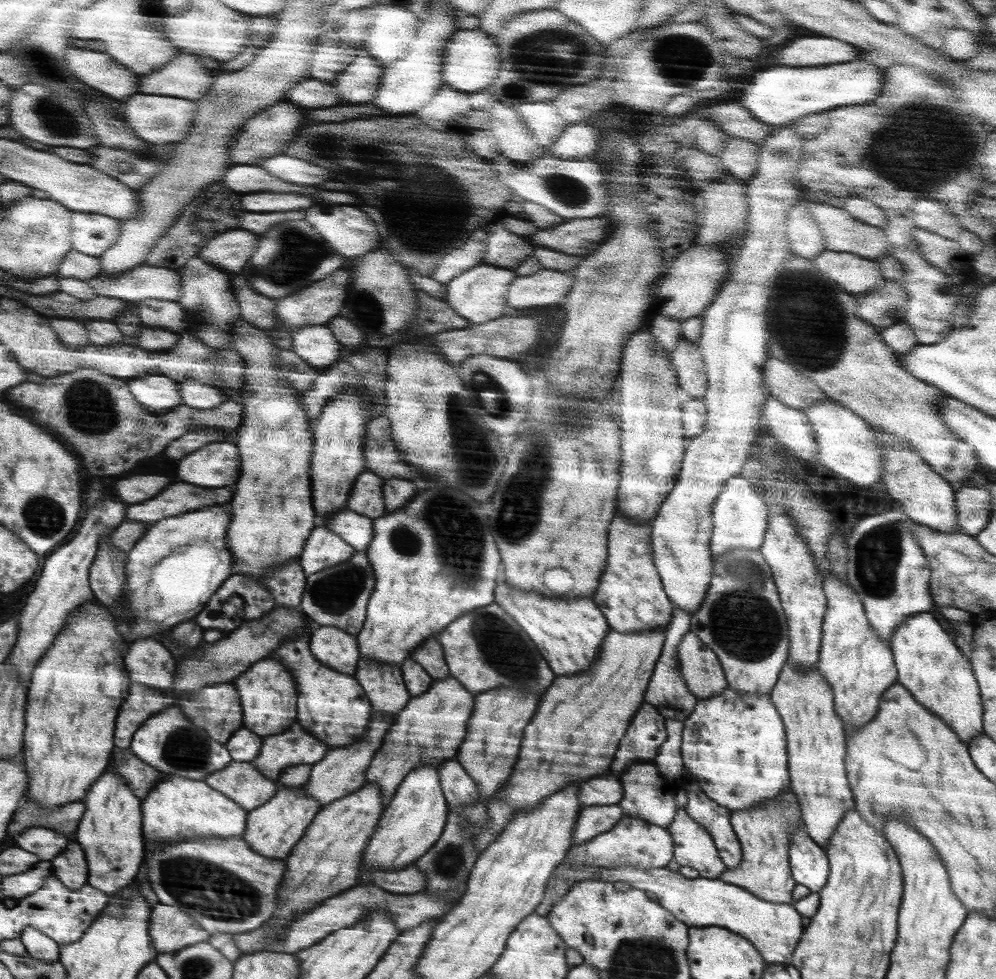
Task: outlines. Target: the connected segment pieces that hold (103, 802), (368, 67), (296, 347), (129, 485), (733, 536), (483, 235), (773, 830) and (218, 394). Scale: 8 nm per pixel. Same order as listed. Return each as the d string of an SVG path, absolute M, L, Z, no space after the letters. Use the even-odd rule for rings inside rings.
M111 765L104 776L92 785L84 800L88 811L75 837L87 850L91 869L91 886L116 896L133 885L147 860L147 841L144 830L144 800L128 785L127 778Z
M362 50L332 85L347 104L370 103L379 92L383 74L383 63Z
M326 325L302 326L292 331L291 350L313 367L328 368L339 360L342 344Z
M144 474L144 476L132 476L128 480L122 480L120 486L116 488L116 493L130 504L143 503L162 494L172 484L174 480L168 474Z
M736 475L723 486L714 506L714 532L711 534L711 550L716 558L734 550L759 550L766 538L770 524L769 507L756 490L753 480Z
M486 227L475 230L462 246L446 253L432 276L433 280L446 285L466 270L482 264L486 254L488 232Z
M788 784L784 793L780 793L780 796L768 801L766 805L731 811L731 822L743 847L743 862L734 870L726 872L726 882L735 883L735 886L742 887L761 899L767 899L768 902L793 904L795 901L792 900L792 892L797 882L791 873L791 836L803 826L803 815L798 795L791 785Z
M190 379L179 383L185 404L192 408L216 409L227 400L227 396L218 387L198 379Z

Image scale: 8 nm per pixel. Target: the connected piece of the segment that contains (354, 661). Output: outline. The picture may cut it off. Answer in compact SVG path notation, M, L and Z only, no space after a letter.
M317 626L311 637L312 655L334 671L354 676L362 658L356 636L336 626Z

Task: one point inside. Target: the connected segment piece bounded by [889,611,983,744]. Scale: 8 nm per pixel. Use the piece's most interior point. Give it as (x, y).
(930, 666)

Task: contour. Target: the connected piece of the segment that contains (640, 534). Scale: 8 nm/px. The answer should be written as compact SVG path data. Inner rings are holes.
M624 514L616 515L611 522L608 546L610 556L604 569L600 586L593 601L602 608L610 628L621 634L643 634L652 629L667 629L675 608L668 600L662 576L654 563L654 553L650 543L652 523L634 523Z

